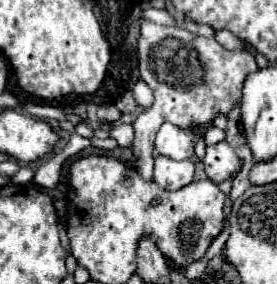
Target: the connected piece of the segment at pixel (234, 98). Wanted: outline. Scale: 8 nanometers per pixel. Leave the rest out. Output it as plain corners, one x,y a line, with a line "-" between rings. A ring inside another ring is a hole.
142,20
140,40
138,40
138,58
140,58
140,78
154,90
154,104
144,110
134,120
136,140
132,152
136,156
136,170
144,180
152,180
154,172
154,138
160,124
171,122
182,128
191,129
200,124
212,122
216,112
228,114
228,110
240,102
244,78
258,68
254,56
248,50
226,50
214,38
194,36
188,30
162,26
156,22
-
164,40
178,40
182,44
162,44

